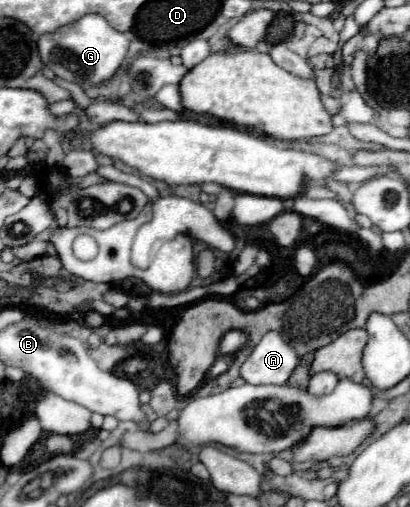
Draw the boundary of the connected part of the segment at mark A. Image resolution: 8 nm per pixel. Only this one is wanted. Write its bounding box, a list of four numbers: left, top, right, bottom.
[241,331,301,385]

